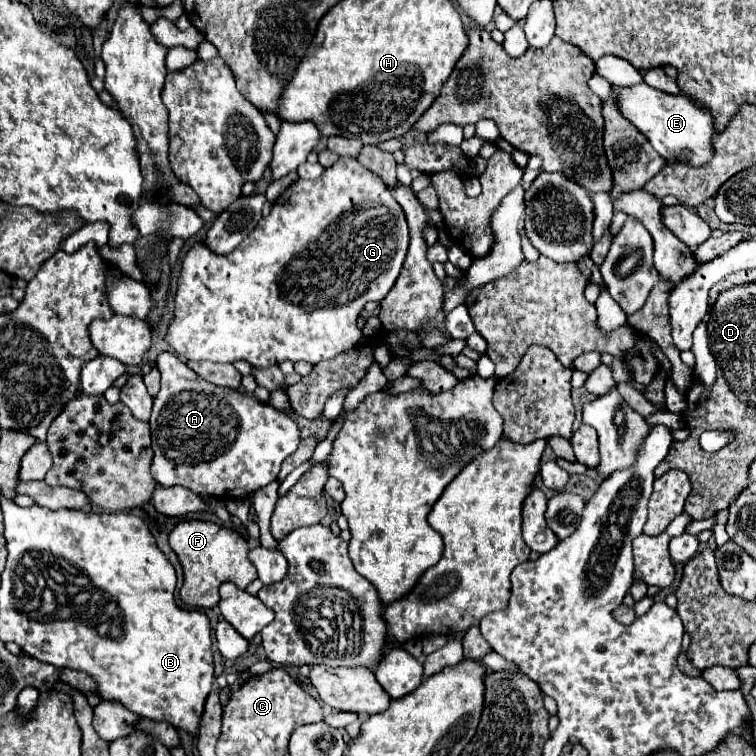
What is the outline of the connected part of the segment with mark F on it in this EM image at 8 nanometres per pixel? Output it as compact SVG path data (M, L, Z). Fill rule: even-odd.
M185 520L179 522L169 534L169 546L177 554L183 566L183 586L181 586L181 600L195 608L215 608L219 604L219 586L223 582L233 582L239 588L247 588L249 582L257 578L255 566L251 566L247 554L249 544L247 540L225 526L219 526L209 520Z

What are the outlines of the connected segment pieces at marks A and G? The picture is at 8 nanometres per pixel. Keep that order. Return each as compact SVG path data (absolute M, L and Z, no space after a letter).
M163 352L155 366L161 372L161 390L155 398L153 414L149 420L155 450L151 476L161 486L185 486L195 494L213 498L241 498L277 480L281 462L297 450L301 440L299 428L289 414L275 410L273 406L263 404L239 390L221 388L199 378L175 354Z
M339 158L317 180L295 180L273 204L267 218L231 252L219 256L195 244L181 266L175 296L175 318L165 342L185 360L235 362L247 360L253 368L277 366L285 360L319 364L351 350L361 340L357 318L371 300L381 302L393 288L409 246L405 214L391 190L363 170L355 158Z

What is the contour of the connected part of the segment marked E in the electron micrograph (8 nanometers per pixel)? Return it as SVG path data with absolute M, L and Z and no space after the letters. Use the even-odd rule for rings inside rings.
M645 82L635 86L619 86L615 88L615 94L617 110L621 112L621 116L627 118L665 160L673 162L675 158L685 158L691 166L709 162L713 154L711 138L717 134L709 110L703 110L683 94L671 96L647 86Z

